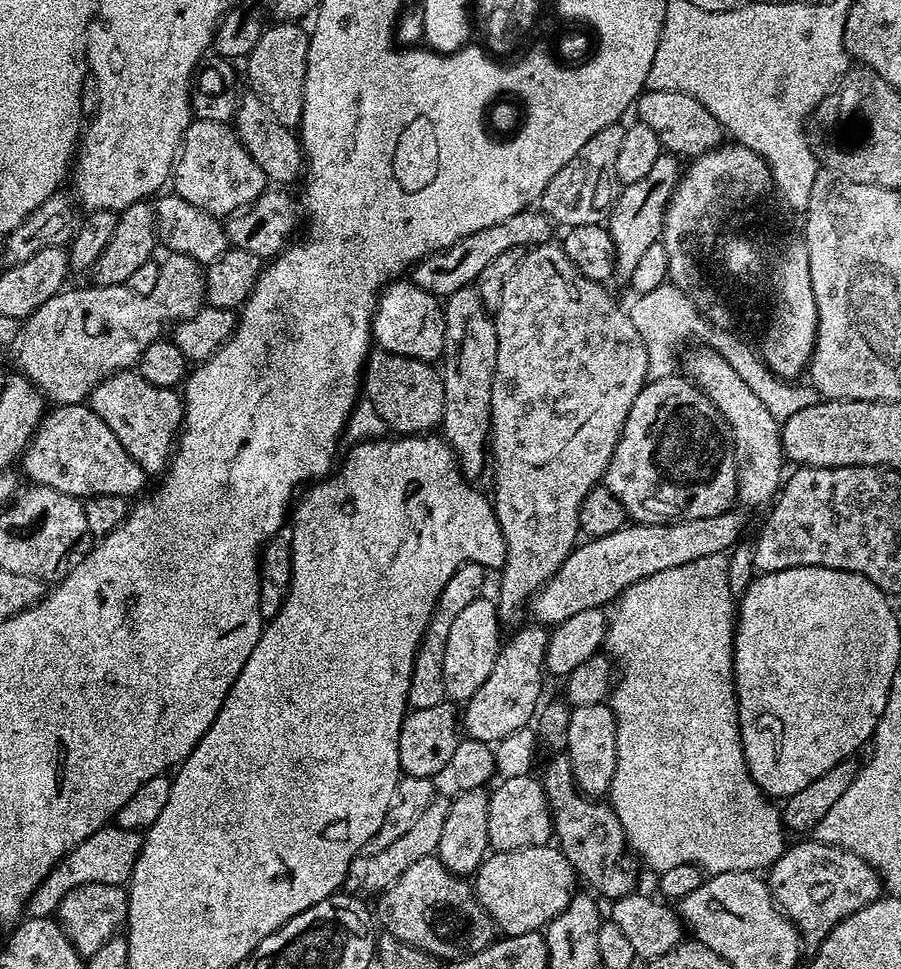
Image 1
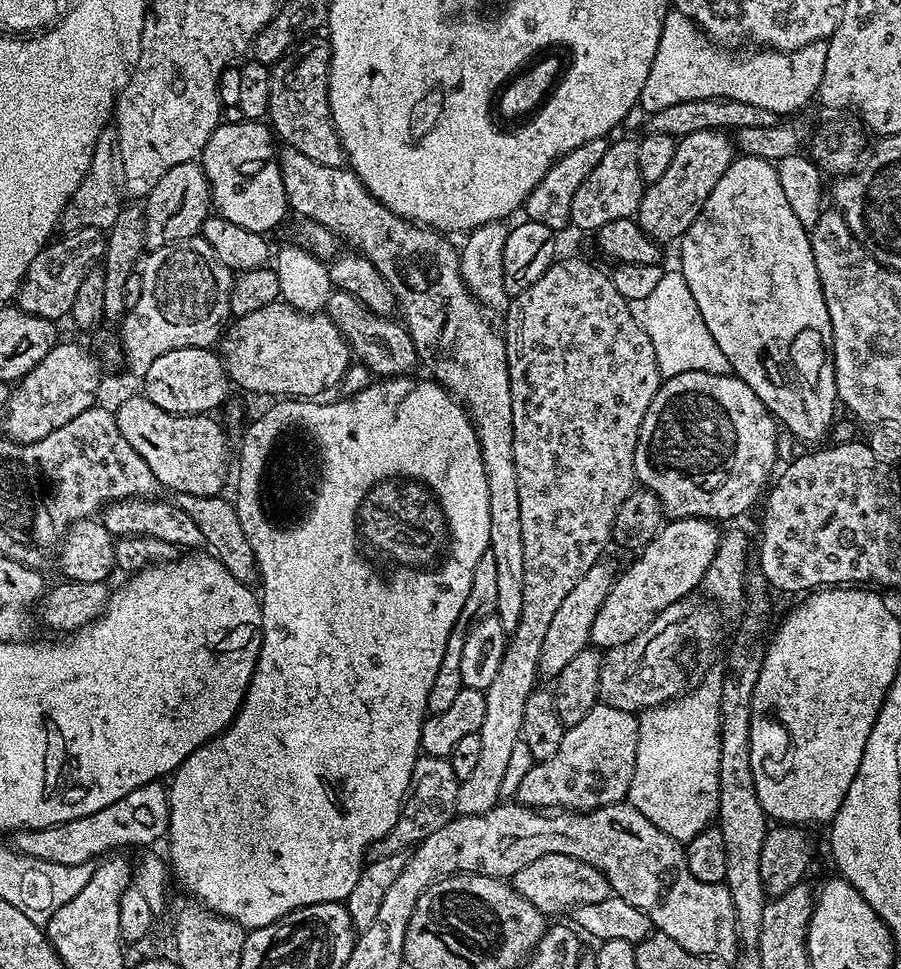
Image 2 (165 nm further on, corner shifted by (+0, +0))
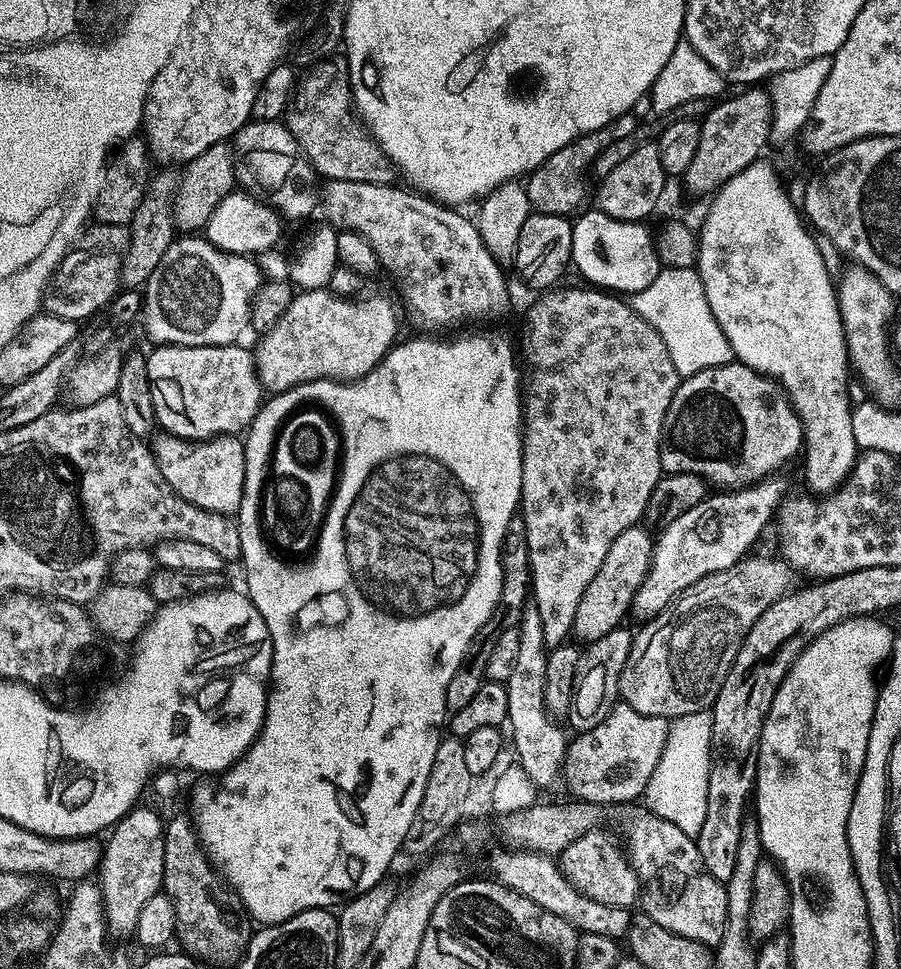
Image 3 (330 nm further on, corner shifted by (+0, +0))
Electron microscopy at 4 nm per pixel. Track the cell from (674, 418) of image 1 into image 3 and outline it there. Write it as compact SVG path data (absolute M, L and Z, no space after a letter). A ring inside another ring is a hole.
M729 362L722 366L714 366L702 370L693 376L685 376L681 379L680 385L676 387L674 398L670 402L670 410L664 419L664 433L660 439L660 466L665 473L685 472L686 474L694 474L695 476L704 477L705 481L711 482L713 485L719 486L724 490L746 488L749 485L756 484L757 481L763 480L777 473L780 467L791 458L792 455L801 451L804 443L804 427L800 425L800 415L796 409L792 407L792 402L788 398L787 392L776 383L775 380L764 376L760 372L755 372L750 366L739 362Z

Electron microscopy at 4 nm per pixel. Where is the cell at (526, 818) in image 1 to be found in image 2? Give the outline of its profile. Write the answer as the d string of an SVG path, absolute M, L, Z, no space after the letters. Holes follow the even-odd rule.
M598 702L582 718L582 722L571 725L565 731L558 750L550 758L536 762L527 771L525 778L518 785L515 799L527 808L537 810L587 810L601 808L607 804L621 803L630 790L634 778L634 762L638 758L639 719L626 710Z

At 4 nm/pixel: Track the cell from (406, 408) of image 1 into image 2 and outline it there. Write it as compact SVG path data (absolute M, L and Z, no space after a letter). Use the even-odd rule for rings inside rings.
M335 290L328 296L324 312L348 340L348 346L353 351L355 359L371 369L373 375L391 378L407 375L414 370L412 369L414 366L417 367L419 358L414 342L405 325L397 319L374 314L352 294Z

